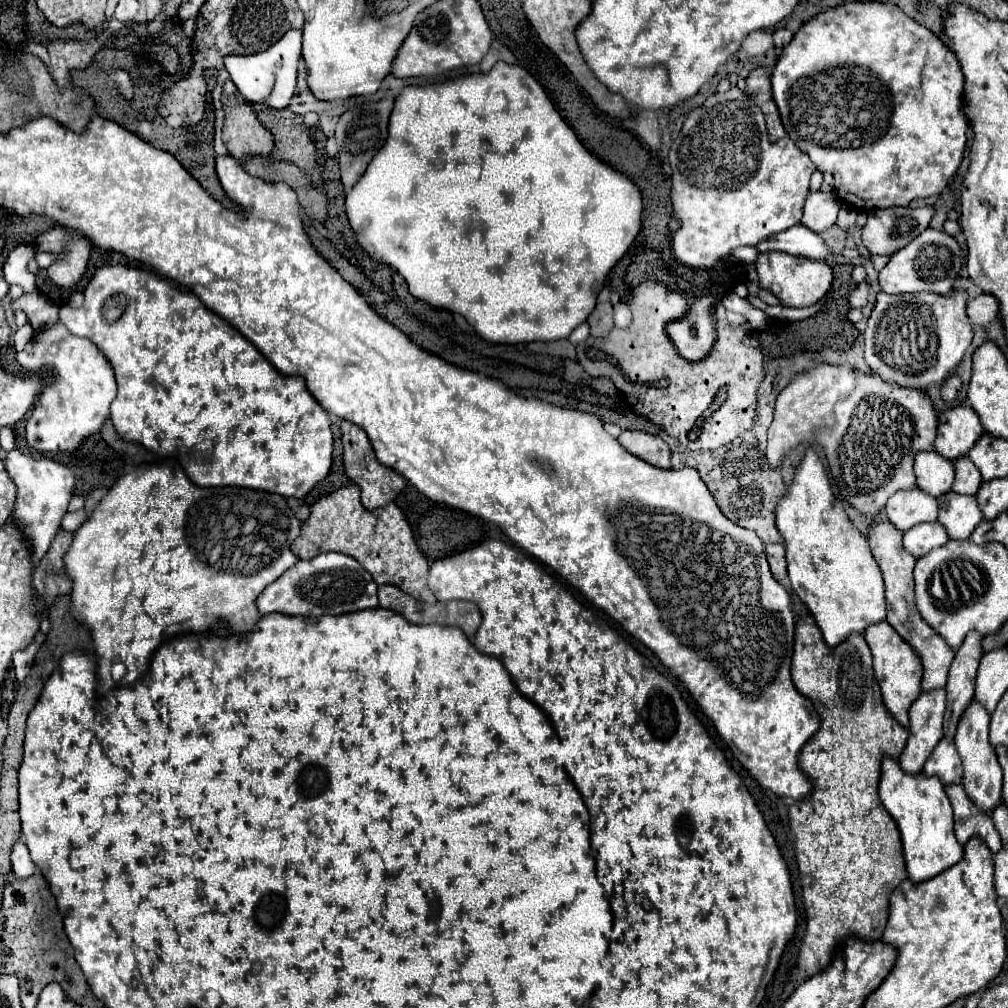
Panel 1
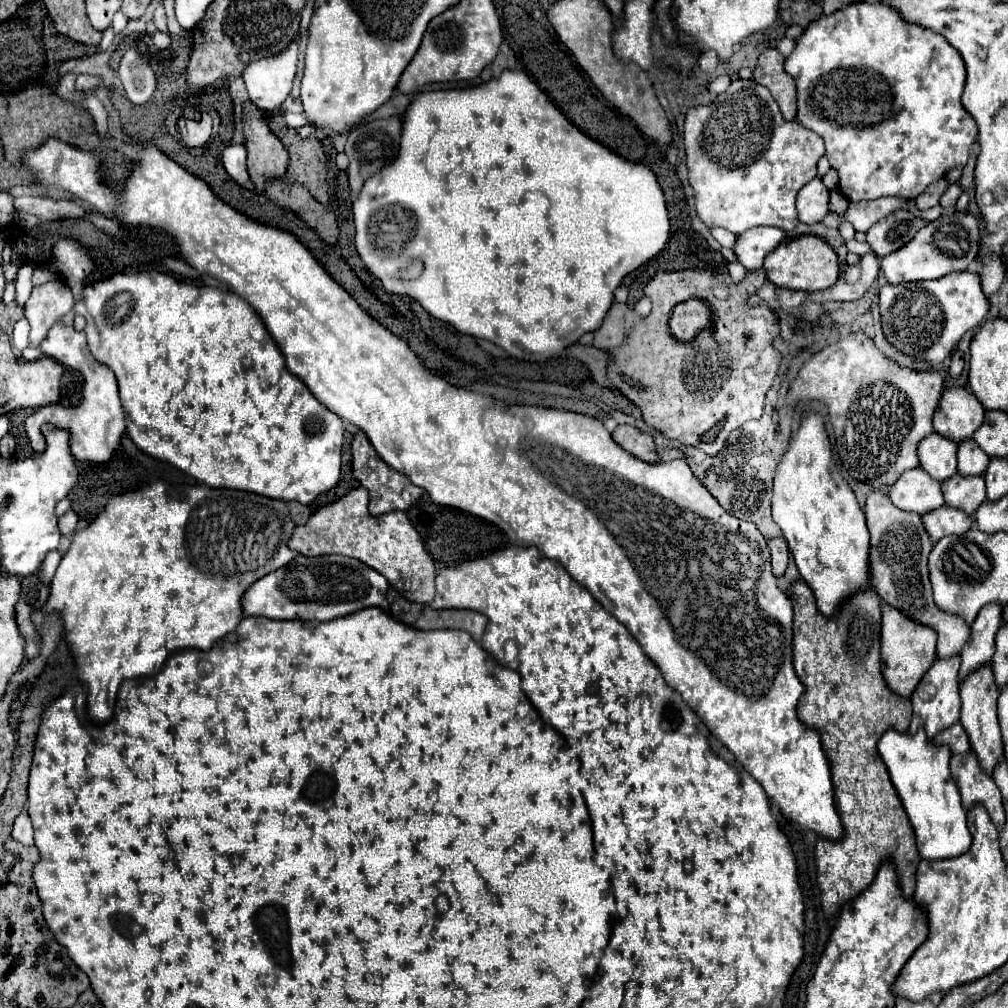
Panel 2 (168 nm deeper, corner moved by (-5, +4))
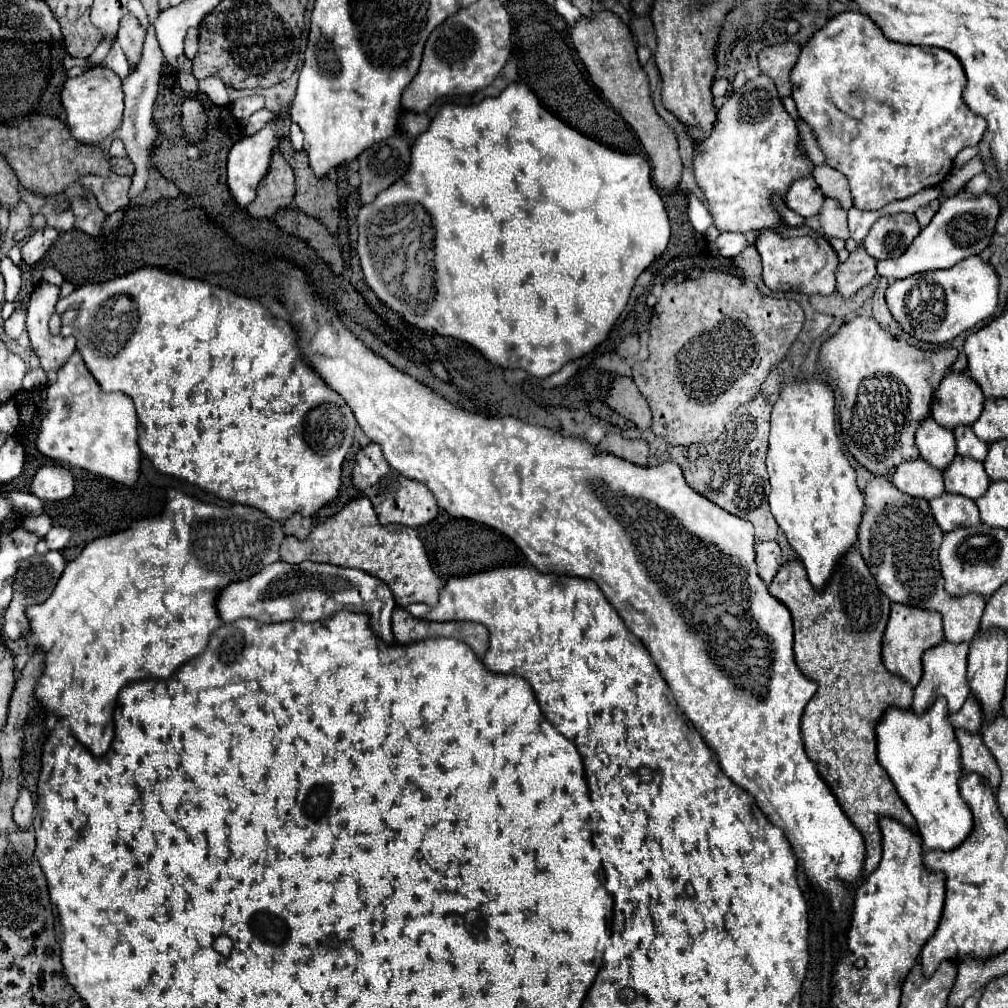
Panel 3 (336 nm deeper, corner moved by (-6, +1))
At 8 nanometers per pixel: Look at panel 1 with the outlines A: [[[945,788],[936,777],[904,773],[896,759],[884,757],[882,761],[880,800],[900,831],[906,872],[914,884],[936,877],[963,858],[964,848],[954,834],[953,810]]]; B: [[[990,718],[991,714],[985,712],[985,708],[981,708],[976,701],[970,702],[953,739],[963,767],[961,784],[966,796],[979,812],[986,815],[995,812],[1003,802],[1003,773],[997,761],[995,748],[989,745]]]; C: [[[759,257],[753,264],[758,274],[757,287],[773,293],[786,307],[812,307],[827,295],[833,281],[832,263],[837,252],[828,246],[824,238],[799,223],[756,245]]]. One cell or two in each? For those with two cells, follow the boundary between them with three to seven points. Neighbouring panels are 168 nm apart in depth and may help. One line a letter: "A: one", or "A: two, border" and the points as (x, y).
A: one
B: one
C: two, border (759, 254), (763, 251), (780, 250), (805, 259), (826, 261), (831, 265)

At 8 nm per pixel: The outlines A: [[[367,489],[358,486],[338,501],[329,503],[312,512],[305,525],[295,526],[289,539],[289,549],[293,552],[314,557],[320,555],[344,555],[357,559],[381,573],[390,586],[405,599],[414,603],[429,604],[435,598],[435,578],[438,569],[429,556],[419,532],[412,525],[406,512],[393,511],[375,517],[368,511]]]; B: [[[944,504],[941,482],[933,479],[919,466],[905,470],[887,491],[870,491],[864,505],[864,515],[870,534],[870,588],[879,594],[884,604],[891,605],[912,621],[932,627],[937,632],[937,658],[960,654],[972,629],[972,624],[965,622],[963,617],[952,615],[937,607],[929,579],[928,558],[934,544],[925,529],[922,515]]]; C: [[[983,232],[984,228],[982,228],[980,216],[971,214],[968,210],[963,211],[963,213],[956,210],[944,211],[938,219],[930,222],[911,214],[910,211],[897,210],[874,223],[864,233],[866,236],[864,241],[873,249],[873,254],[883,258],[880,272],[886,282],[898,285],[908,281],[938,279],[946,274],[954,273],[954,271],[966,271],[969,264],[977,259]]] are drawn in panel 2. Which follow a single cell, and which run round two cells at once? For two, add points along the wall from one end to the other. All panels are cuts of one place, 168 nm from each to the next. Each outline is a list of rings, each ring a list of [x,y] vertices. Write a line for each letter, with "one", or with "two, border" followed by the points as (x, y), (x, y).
A: one
B: two, border (887, 491), (887, 496), (897, 506), (904, 510), (918, 512), (921, 515)
C: two, border (927, 224), (905, 244), (883, 258)

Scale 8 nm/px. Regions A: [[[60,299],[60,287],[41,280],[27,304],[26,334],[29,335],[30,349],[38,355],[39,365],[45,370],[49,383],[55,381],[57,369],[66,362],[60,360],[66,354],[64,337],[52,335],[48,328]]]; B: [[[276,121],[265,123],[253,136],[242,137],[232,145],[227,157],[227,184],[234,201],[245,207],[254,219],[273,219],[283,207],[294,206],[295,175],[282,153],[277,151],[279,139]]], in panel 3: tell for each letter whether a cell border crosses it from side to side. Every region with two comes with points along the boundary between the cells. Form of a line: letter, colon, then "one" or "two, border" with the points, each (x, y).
A: one
B: two, border (276, 151), (270, 158), (265, 175), (257, 184), (253, 199), (245, 207)

